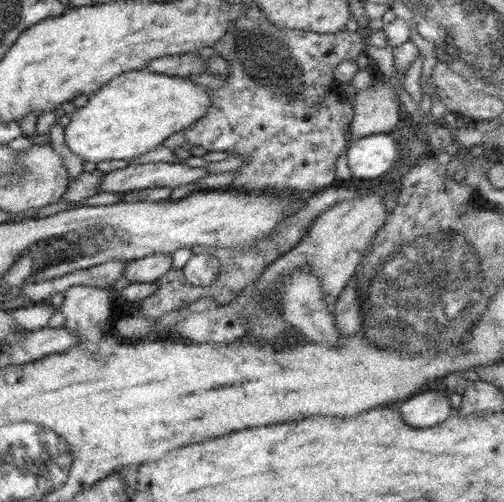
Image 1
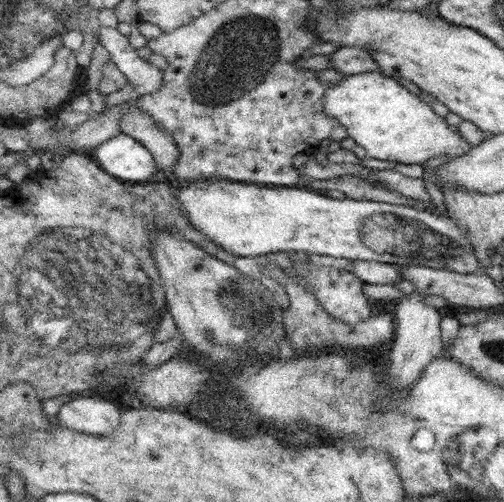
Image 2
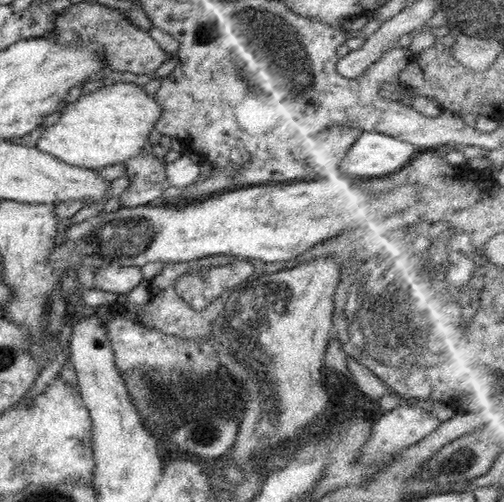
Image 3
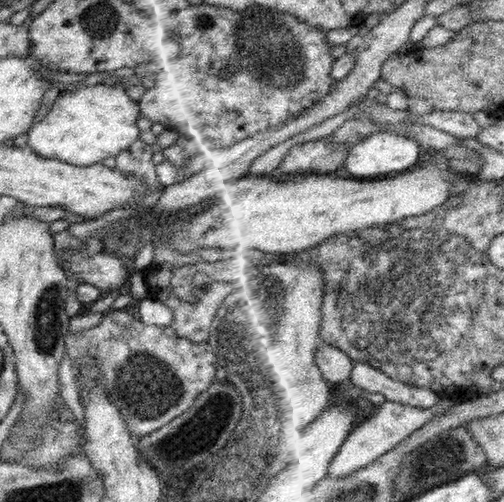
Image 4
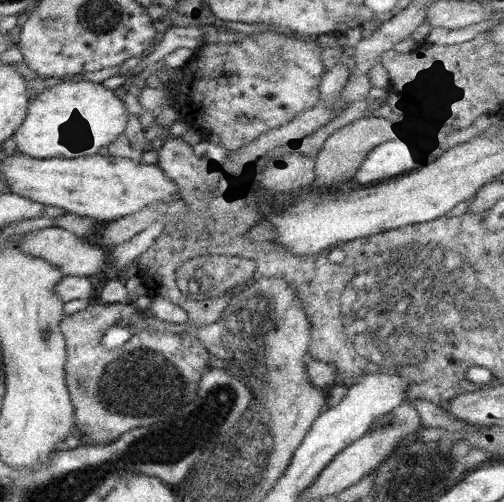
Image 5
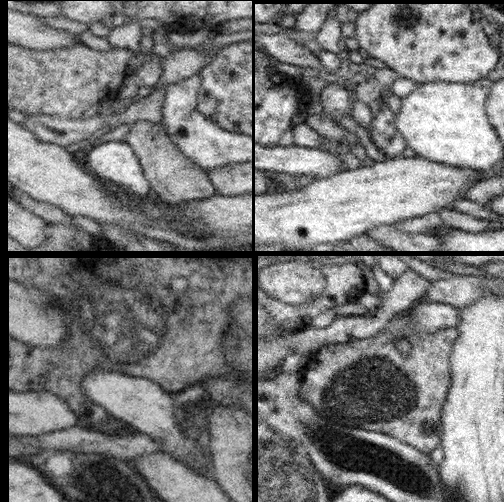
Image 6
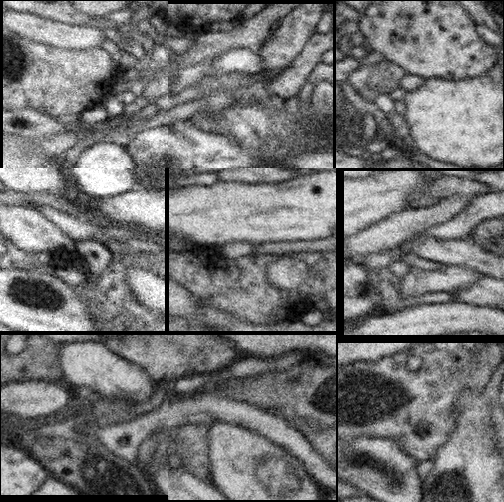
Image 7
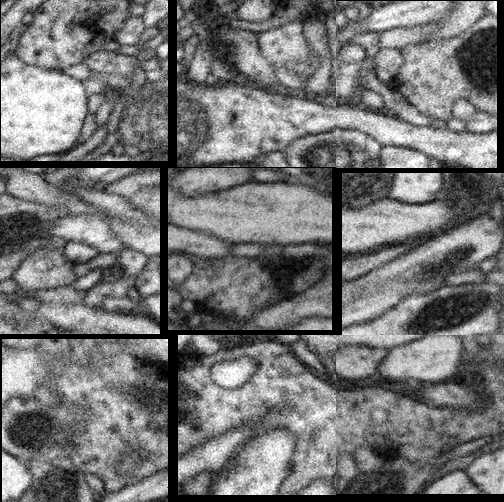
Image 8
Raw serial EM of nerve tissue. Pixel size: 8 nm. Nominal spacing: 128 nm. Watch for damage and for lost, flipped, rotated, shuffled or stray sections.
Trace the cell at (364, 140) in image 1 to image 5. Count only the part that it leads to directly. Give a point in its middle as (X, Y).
(394, 157)

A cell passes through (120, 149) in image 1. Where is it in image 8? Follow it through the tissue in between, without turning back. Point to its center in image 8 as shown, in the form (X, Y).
(27, 112)

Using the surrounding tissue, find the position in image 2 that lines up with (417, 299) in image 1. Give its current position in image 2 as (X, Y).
(86, 299)

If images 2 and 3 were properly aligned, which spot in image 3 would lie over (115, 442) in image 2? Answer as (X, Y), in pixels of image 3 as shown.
(392, 447)

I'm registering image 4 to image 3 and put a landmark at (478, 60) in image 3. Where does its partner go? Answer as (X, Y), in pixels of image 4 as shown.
(481, 61)

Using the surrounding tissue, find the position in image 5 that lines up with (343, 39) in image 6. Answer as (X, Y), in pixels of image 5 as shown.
(163, 35)

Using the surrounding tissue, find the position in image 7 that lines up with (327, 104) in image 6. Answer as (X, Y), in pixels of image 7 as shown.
(321, 104)

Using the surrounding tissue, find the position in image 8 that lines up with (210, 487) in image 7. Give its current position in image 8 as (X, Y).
(303, 481)

